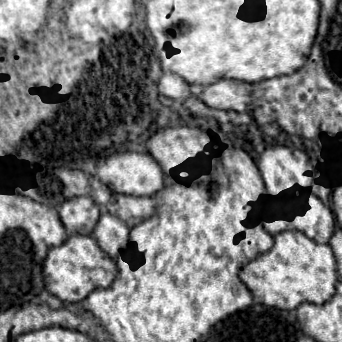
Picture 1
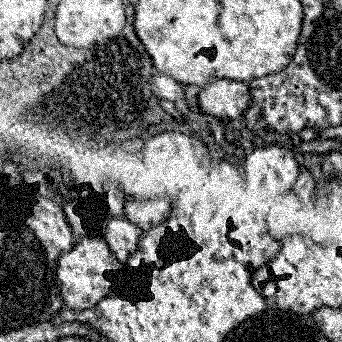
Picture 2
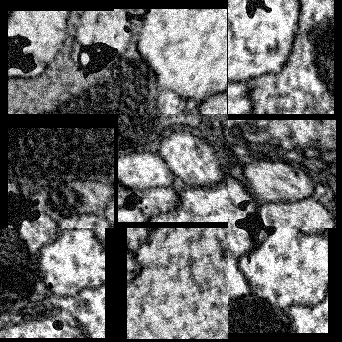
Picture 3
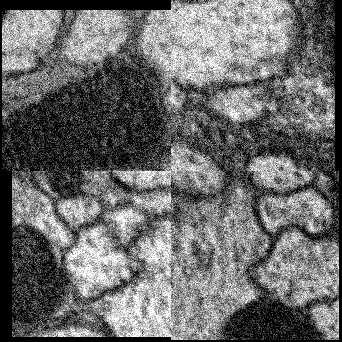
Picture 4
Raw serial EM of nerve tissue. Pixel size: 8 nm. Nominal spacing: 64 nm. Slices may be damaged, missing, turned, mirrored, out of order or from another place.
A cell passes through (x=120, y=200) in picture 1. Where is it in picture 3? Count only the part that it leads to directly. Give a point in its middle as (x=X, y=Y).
(x=154, y=201)

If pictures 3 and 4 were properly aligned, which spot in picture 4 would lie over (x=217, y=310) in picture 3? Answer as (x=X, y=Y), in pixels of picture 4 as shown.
(x=198, y=316)

